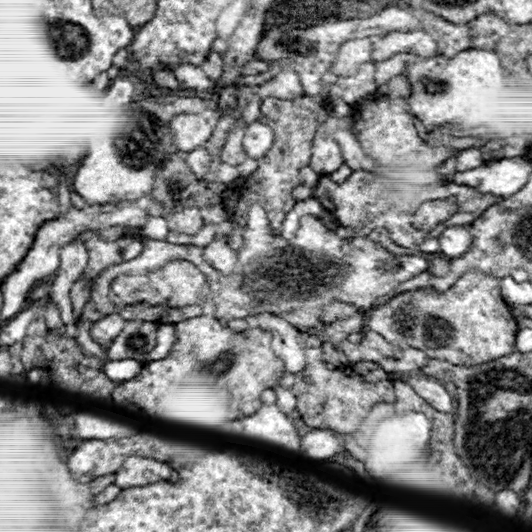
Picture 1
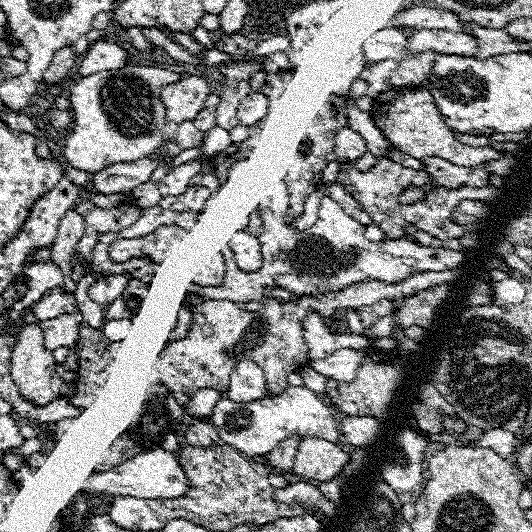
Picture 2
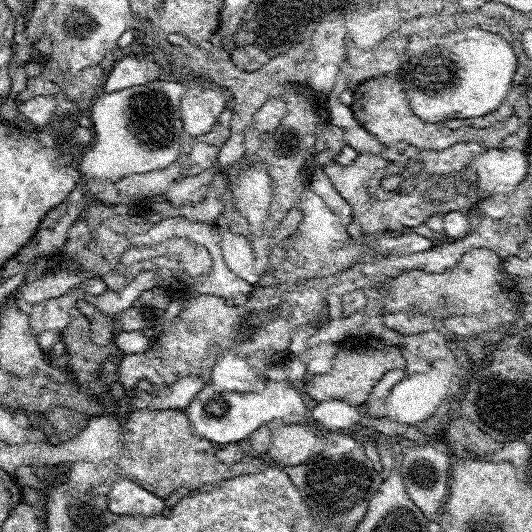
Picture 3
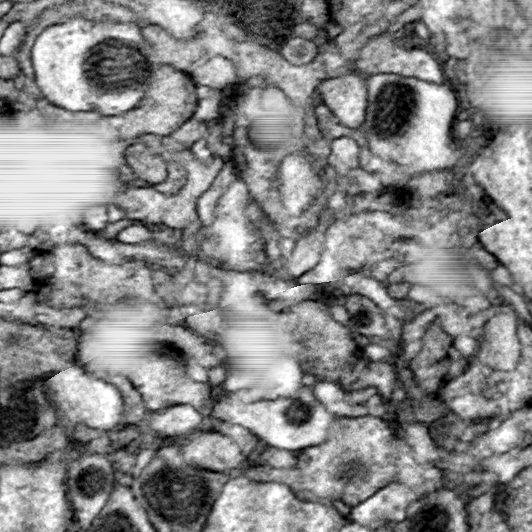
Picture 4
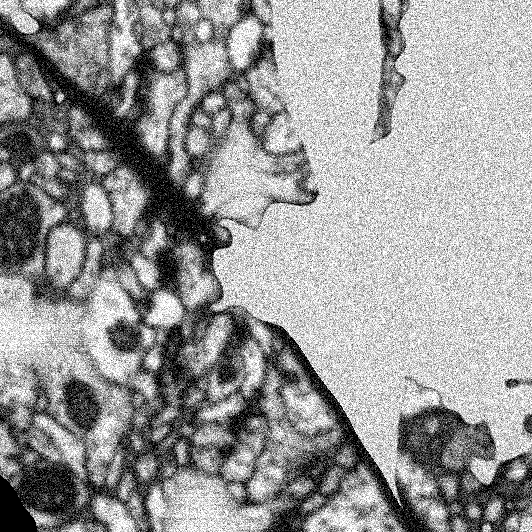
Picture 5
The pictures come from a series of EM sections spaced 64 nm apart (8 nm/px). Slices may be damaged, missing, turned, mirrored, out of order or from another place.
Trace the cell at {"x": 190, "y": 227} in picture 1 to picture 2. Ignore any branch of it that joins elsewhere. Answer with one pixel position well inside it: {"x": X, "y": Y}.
{"x": 178, "y": 183}

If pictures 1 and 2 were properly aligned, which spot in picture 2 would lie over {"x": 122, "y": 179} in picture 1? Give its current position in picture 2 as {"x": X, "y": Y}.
{"x": 112, "y": 149}

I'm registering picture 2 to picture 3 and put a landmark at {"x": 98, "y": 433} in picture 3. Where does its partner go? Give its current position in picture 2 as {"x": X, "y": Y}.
{"x": 146, "y": 465}

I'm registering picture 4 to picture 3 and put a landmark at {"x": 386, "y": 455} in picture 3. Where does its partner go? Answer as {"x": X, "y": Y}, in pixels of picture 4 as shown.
{"x": 128, "y": 462}

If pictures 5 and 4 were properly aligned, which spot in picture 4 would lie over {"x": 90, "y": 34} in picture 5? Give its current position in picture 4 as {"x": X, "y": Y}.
{"x": 11, "y": 341}

